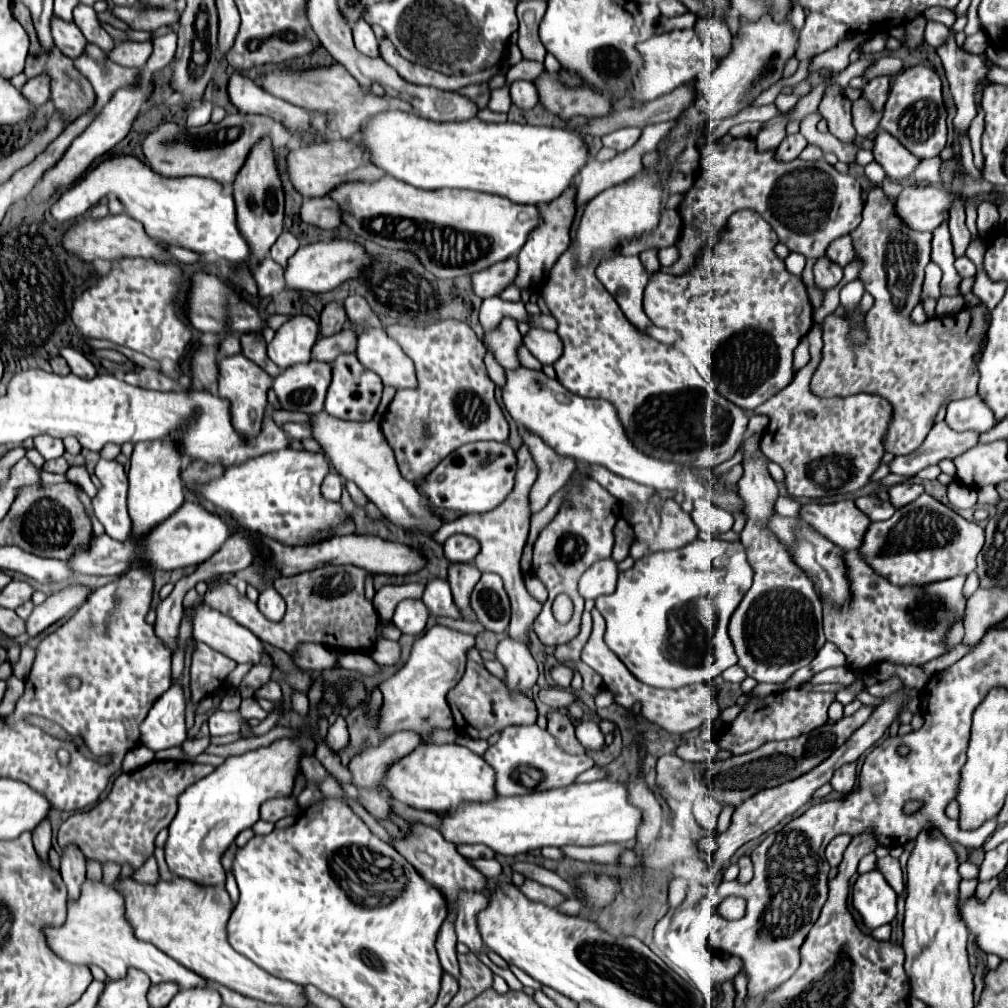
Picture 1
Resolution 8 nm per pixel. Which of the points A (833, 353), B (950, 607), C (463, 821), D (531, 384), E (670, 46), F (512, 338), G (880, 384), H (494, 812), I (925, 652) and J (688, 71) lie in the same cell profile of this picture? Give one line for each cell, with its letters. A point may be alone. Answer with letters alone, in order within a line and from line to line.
A G
B I
C H
D
E J
F

